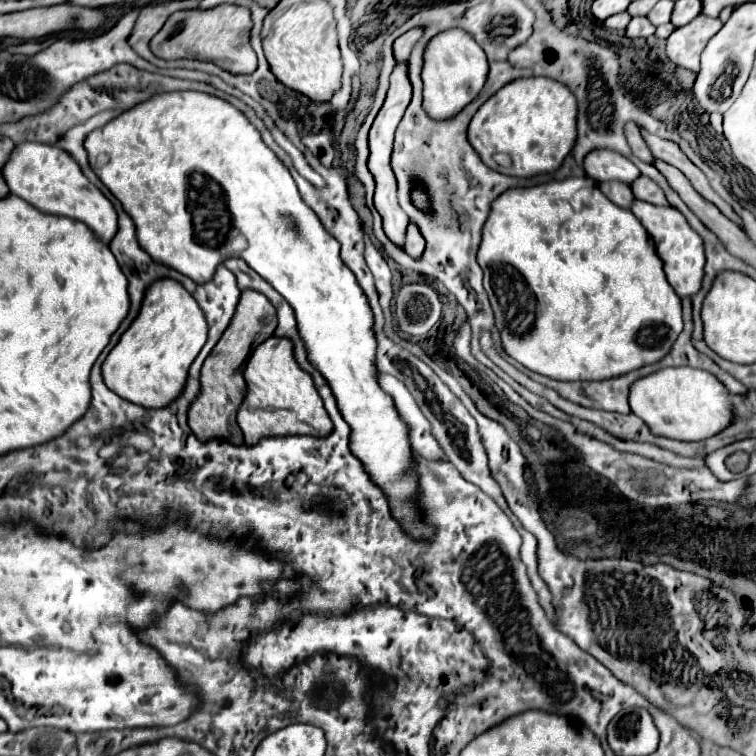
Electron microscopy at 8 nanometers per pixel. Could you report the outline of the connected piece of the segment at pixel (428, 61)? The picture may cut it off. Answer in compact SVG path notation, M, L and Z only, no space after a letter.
M449 28L433 36L423 52L423 104L429 116L443 120L445 116L453 116L465 104L469 104L485 84L487 78L487 56L477 40L463 28Z

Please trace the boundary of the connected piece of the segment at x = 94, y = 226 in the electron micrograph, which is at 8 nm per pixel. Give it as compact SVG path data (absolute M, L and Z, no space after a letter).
M21 142L9 154L9 164L5 164L5 170L1 170L1 174L9 190L15 196L27 200L37 210L81 220L105 244L113 240L113 232L117 232L117 212L113 204L103 196L103 192L87 180L87 176L81 172L81 166L69 152L51 144Z

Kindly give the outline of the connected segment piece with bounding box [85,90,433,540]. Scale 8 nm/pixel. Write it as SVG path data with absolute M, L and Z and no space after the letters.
M185 90L185 92L161 92L151 96L147 102L141 102L129 110L125 110L123 114L119 114L117 118L113 118L111 122L107 122L103 128L93 130L87 140L85 140L85 148L89 152L89 164L93 168L93 172L99 176L99 180L111 190L113 196L117 196L117 200L123 204L125 212L129 212L129 216L133 216L133 222L137 226L137 240L141 246L147 248L149 256L153 256L153 260L175 268L177 272L193 278L197 284L203 284L205 280L211 280L215 268L231 256L241 256L245 262L249 262L249 266L263 276L293 308L295 318L297 318L297 326L299 326L299 334L307 346L309 352L309 360L311 364L327 378L337 404L341 408L341 414L345 416L345 422L351 426L351 448L353 454L363 460L367 472L373 476L373 482L381 488L385 488L385 494L389 496L391 508L393 508L393 516L401 522L401 526L405 528L405 532L409 532L415 540L423 540L423 538L431 538L433 536L433 528L423 524L419 508L415 504L415 494L417 494L417 474L411 470L413 468L413 456L411 456L411 444L407 440L407 432L409 428L405 426L405 422L401 422L401 418L397 416L395 408L393 408L393 400L389 394L385 394L381 390L381 386L377 384L377 368L373 366L375 360L375 348L377 348L377 340L373 336L373 314L371 308L367 304L365 294L361 292L353 272L349 268L345 268L345 264L341 264L339 258L339 242L333 240L333 236L329 236L329 232L325 232L321 220L317 220L317 214L313 210L307 208L307 204L301 200L297 184L291 176L291 172L283 166L283 162L275 156L275 152L271 148L267 148L267 144L263 142L259 130L247 120L247 116L237 110L231 102L217 98L213 94L207 92L195 92L195 90Z

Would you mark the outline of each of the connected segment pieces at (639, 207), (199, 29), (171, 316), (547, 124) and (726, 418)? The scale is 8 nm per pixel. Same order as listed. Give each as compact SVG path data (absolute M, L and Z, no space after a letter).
M633 200L631 212L639 218L639 222L645 226L645 230L653 238L657 254L663 260L663 272L665 272L669 284L673 286L673 290L679 296L693 296L695 292L699 292L701 278L703 278L703 266L705 266L703 240L689 226L685 216L673 206L653 206L643 200Z
M219 4L209 10L177 10L173 12L163 28L151 38L149 48L155 56L165 60L177 58L203 58L213 60L221 68L235 74L251 74L257 68L257 56L249 44L251 16L249 8L235 4Z
M159 278L147 288L137 318L131 322L131 326L125 330L115 348L105 358L101 366L103 380L113 392L117 392L125 400L133 400L135 404L141 404L145 408L163 408L163 404L169 404L169 400L173 400L173 396L177 396L177 392L181 392L181 388L185 386L189 364L195 360L205 340L207 322L195 298L181 284L177 284L177 280Z
M517 78L499 88L473 114L467 126L469 144L479 158L493 168L493 154L503 152L511 158L511 168L501 172L529 178L553 172L571 152L577 138L577 100L565 84L551 78Z
M689 366L661 368L651 376L635 380L629 388L629 406L653 434L677 440L705 440L729 426L733 418L731 400L725 386L713 380L709 372Z

